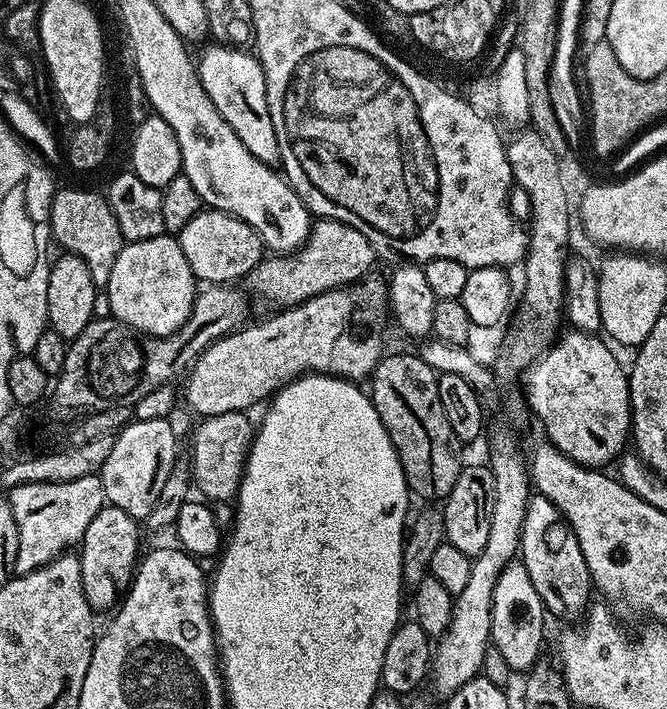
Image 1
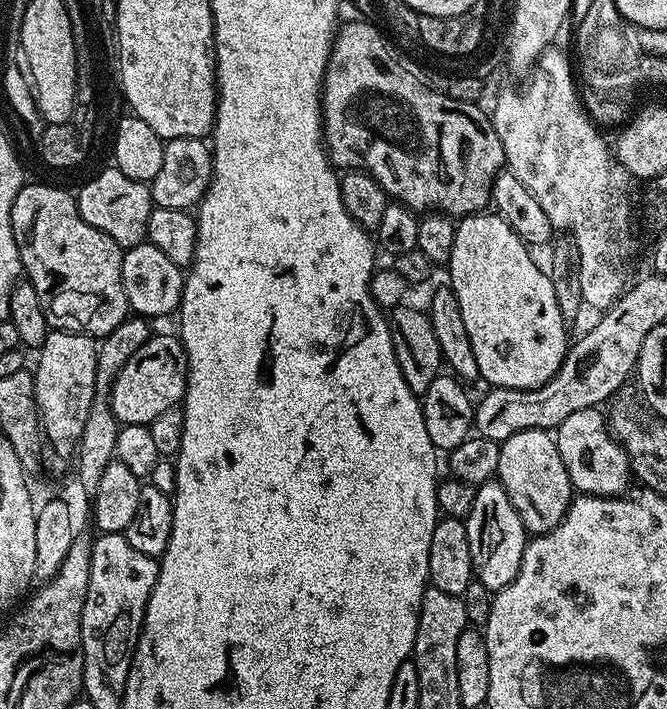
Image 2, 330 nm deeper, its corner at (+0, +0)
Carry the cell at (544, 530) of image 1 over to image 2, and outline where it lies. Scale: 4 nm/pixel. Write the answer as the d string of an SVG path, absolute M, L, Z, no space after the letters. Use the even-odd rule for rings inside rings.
M543 428L522 430L502 441L496 476L514 510L518 510L518 518L522 518L525 532L553 532L564 521L566 510L572 505L574 489L570 474L566 474L566 466L562 466L562 454L558 454L551 431Z

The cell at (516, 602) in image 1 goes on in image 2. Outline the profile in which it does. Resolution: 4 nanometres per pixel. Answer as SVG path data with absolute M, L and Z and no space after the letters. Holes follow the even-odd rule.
M499 479L487 480L477 487L474 506L466 517L466 534L470 538L470 558L475 579L492 594L510 586L522 566L522 554L530 536L524 531L522 518L518 518L518 510L514 510Z

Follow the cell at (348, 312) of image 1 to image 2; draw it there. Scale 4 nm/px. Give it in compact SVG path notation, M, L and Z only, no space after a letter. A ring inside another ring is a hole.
M153 334L122 366L122 370L116 375L112 382L112 391L108 401L112 407L112 412L121 425L125 424L152 424L158 414L163 414L165 410L177 407L184 399L184 392L188 389L188 355L184 352L184 346L175 335L159 336Z

